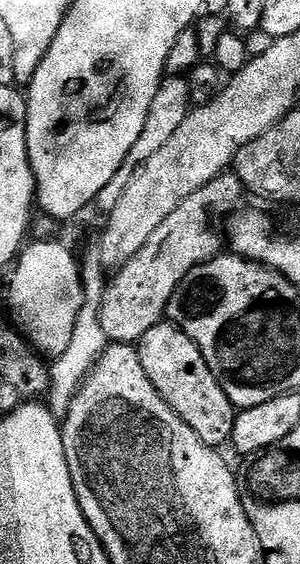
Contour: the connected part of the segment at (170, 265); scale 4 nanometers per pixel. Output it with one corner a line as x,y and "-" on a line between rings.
234,173
219,175
202,189
190,193
190,197
186,197
186,201
182,201
182,205
178,205
178,209
174,209
174,213
170,213
170,217
166,217
166,221
162,221
162,225
158,225
158,229
154,229
150,241
146,241
146,245
142,245
142,249
138,249
138,253
134,253
134,257
130,257
130,261
126,261
126,265
117,270
113,274
116,276
112,275
107,284
102,297
100,317
102,331
108,340
113,343
136,345
139,344
143,335
150,333
150,329
154,329
154,325
162,322
170,297
174,297
174,289
178,289
178,285
182,285
186,273
190,273
198,265
209,263
210,260
221,254
220,239
222,243
222,235
221,232
220,235
216,232
216,227
212,224
212,207
216,211
235,212
241,206
240,198
245,198
245,195
245,189

